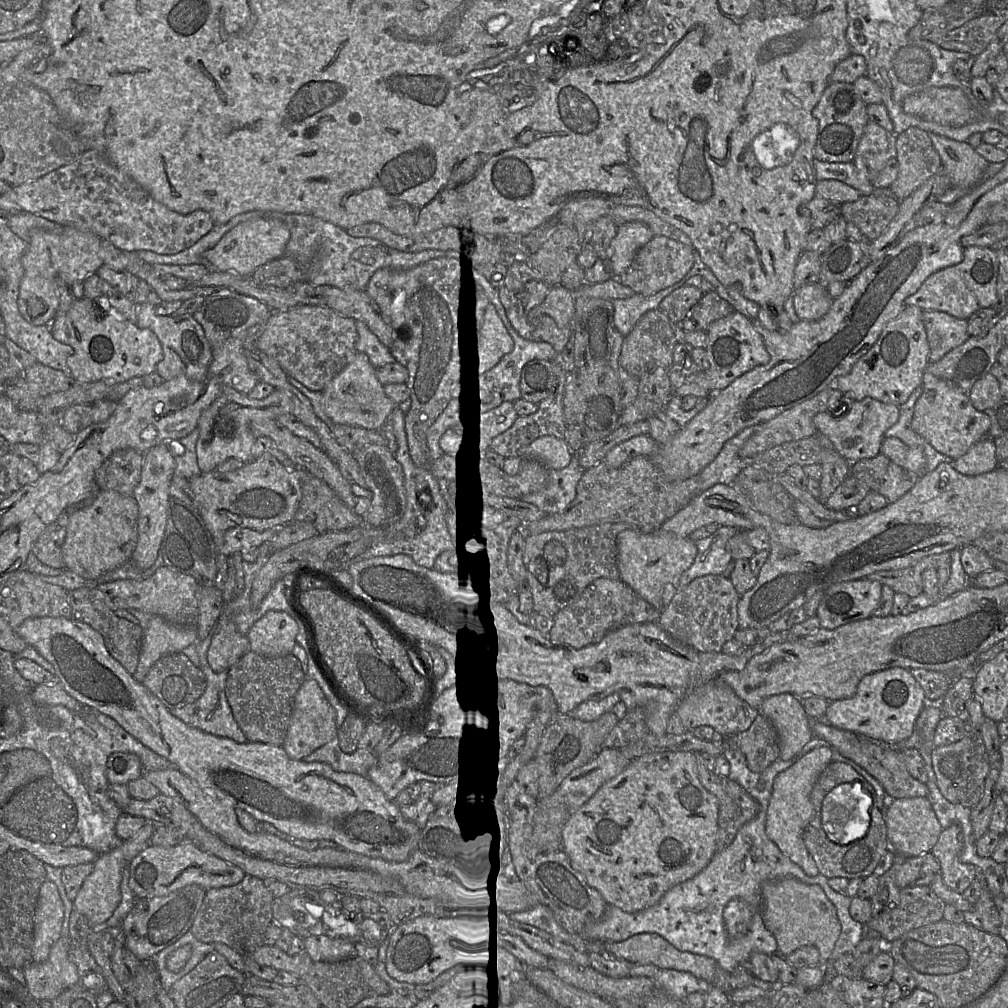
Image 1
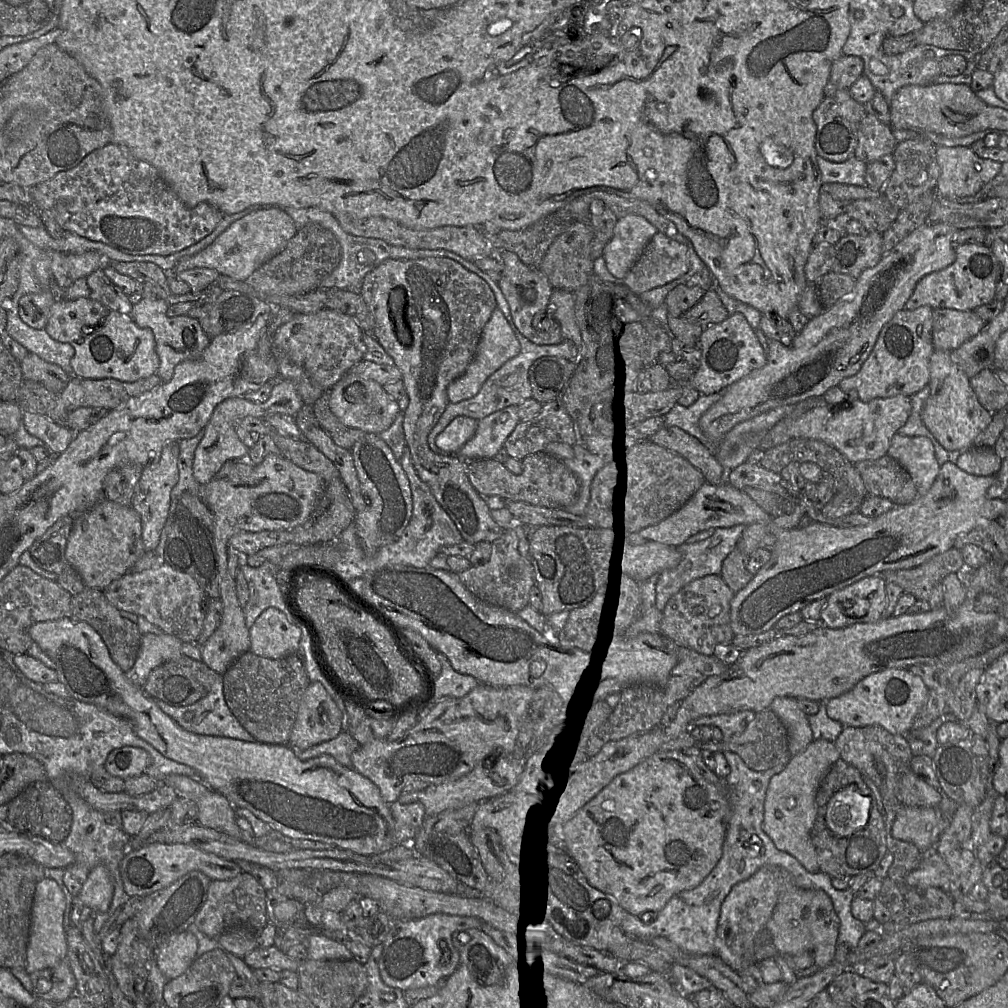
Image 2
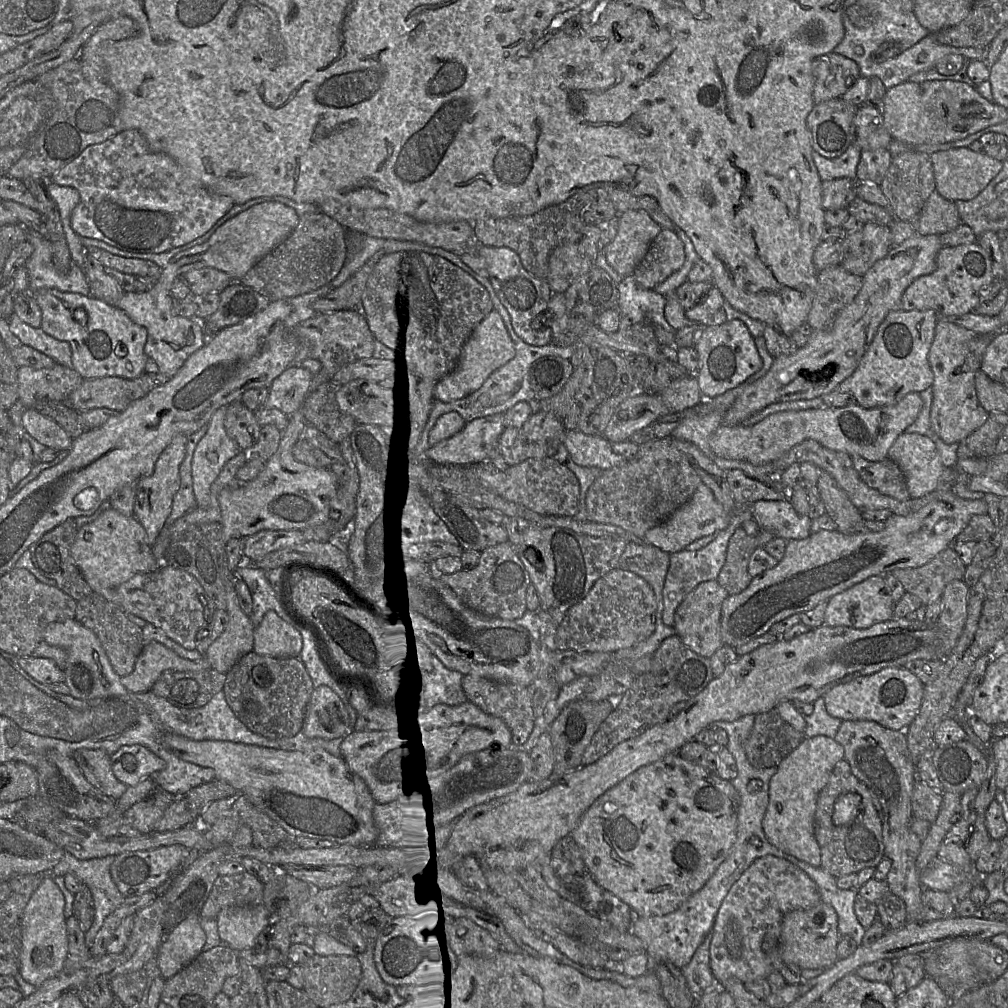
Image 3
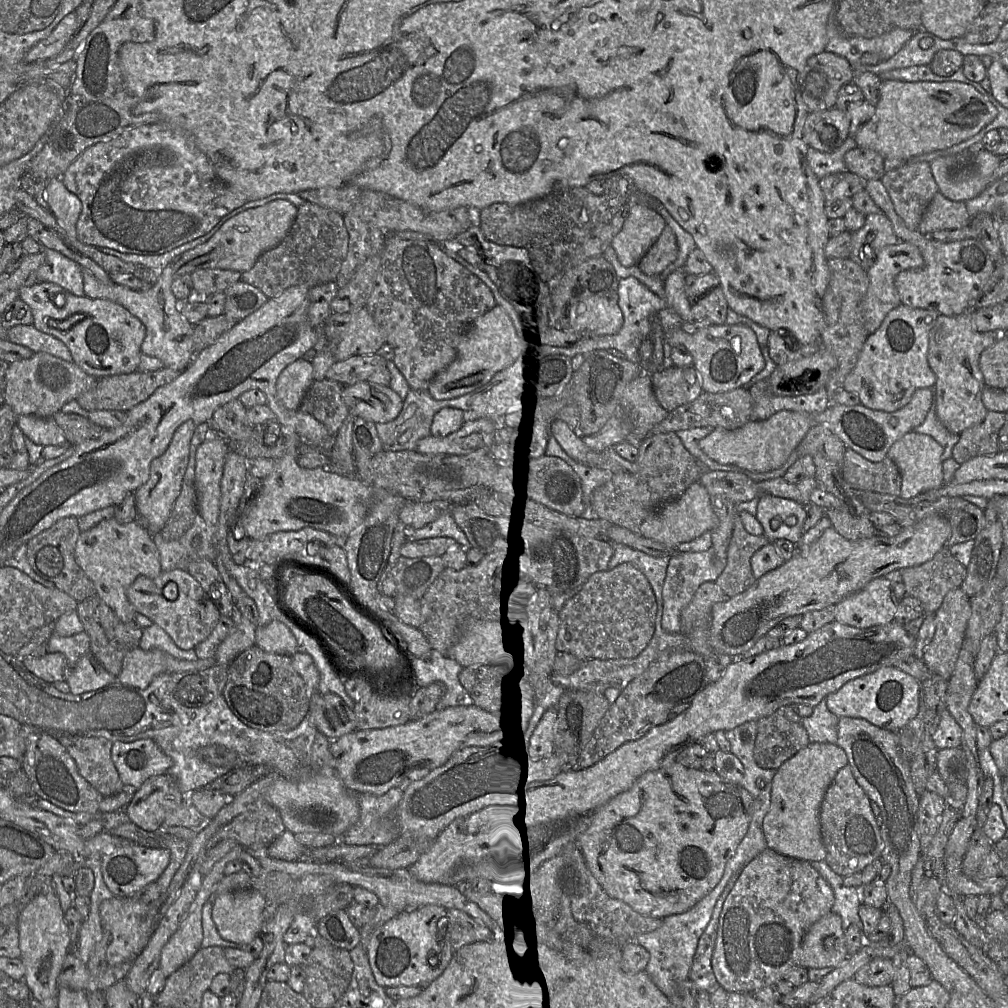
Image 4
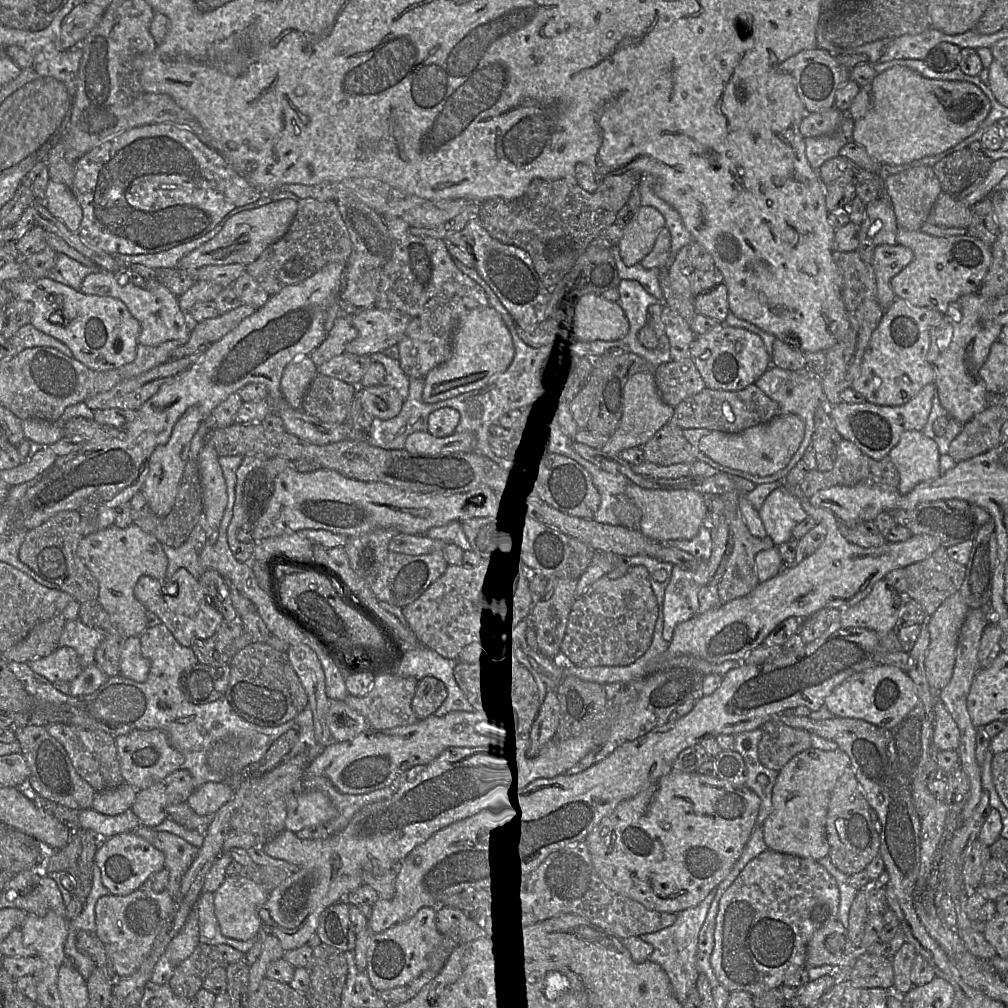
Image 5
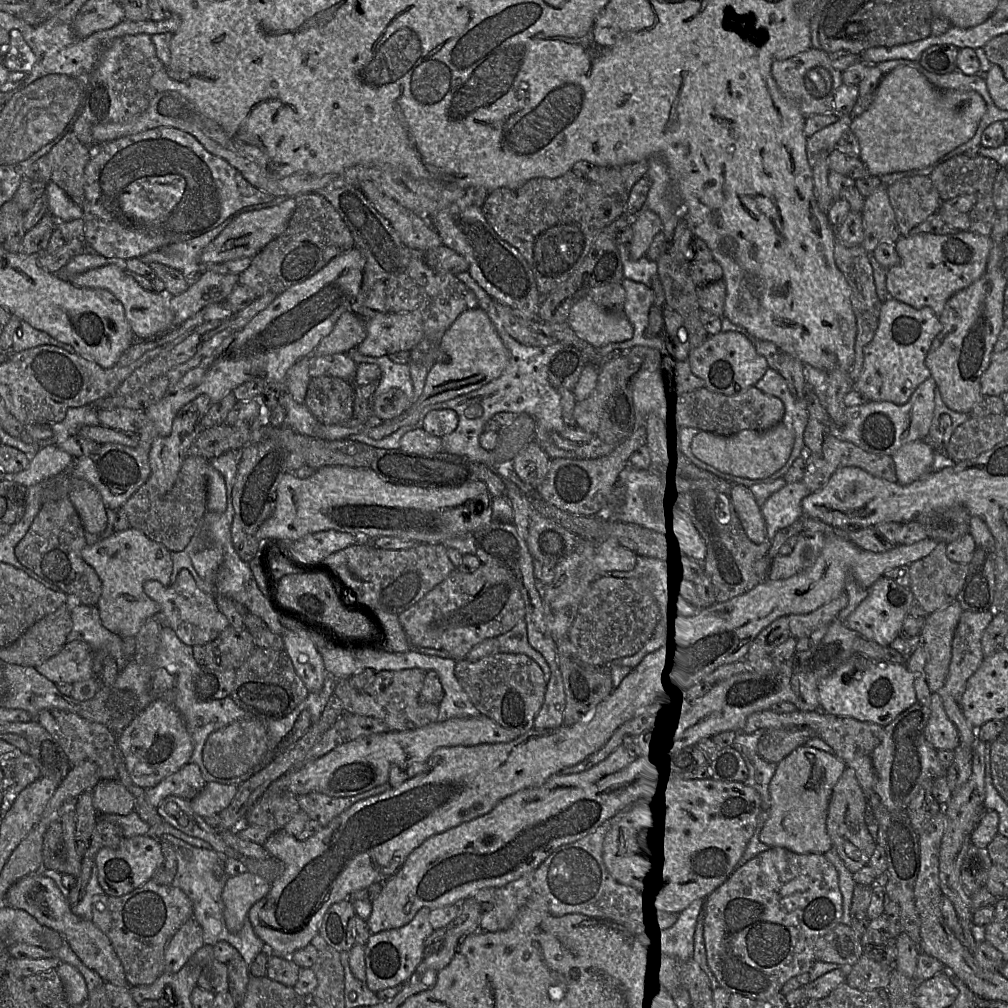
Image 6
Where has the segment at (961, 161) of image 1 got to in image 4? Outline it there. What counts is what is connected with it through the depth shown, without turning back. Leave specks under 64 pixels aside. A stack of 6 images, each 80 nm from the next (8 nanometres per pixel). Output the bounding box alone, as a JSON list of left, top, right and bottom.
[930,149,1002,201]

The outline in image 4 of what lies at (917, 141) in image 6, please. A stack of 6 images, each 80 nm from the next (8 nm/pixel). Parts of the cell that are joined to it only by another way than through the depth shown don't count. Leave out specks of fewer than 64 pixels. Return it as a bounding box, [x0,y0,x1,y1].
[854,80,997,162]

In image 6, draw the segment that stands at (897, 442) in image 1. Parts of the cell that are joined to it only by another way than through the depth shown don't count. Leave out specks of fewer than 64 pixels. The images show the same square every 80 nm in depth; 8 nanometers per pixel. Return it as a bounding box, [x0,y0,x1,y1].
[893,440,934,485]

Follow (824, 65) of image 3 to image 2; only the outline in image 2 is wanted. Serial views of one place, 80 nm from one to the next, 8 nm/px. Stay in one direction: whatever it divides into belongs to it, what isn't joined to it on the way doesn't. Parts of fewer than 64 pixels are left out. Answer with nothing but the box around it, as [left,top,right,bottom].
[824,56,863,96]

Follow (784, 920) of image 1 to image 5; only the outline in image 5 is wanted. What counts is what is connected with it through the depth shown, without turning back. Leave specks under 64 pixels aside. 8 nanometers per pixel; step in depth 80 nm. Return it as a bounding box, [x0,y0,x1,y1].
[805,920,860,968]

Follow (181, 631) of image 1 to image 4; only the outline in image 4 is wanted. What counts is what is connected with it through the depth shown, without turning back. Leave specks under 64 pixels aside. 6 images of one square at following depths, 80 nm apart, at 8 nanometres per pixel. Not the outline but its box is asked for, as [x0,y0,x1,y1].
[117,647,215,689]

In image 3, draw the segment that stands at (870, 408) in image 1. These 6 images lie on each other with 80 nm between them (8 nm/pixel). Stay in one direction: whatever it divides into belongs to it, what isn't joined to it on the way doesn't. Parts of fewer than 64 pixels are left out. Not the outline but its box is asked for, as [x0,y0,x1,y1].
[709,392,923,465]

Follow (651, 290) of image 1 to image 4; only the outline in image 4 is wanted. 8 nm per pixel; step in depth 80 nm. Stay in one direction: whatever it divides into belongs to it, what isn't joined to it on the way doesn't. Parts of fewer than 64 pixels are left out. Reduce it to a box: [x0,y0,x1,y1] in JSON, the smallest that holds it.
[637,224,678,276]

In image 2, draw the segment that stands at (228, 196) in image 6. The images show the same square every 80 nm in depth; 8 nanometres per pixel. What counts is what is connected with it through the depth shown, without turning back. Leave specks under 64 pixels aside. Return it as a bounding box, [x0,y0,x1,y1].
[26,143,224,256]

